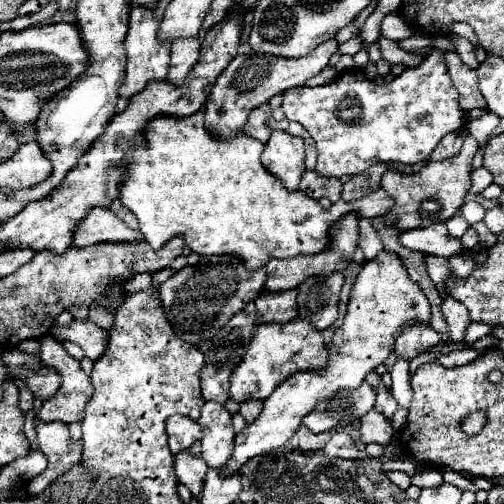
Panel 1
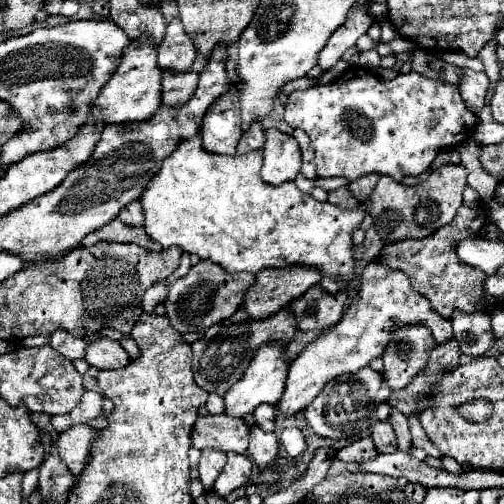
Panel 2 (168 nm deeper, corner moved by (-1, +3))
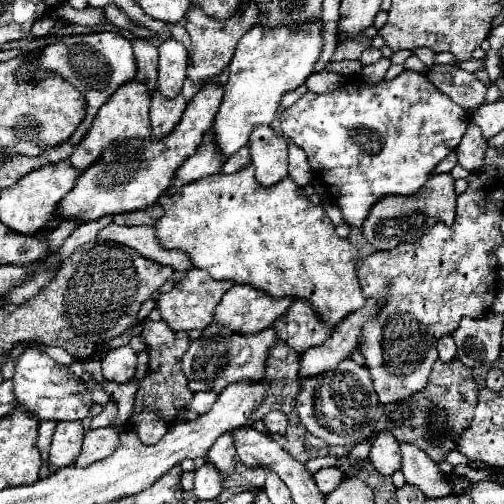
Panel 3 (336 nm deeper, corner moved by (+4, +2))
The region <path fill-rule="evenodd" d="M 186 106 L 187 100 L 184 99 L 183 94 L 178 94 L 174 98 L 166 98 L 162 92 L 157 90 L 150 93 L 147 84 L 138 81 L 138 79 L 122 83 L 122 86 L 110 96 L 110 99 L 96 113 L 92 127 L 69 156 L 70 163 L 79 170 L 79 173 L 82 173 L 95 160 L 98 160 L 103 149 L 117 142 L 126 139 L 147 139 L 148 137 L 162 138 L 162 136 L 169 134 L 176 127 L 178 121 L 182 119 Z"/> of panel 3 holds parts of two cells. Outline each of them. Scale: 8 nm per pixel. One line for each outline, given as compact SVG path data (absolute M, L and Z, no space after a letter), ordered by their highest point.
M138 79L122 83L122 86L110 96L110 99L101 106L92 122L92 127L78 143L74 152L69 156L79 173L86 170L95 160L98 160L103 149L126 139L147 139L151 137L150 124L151 93L148 86Z
M157 90L151 93L150 124L151 137L162 138L169 134L182 115L187 106L187 100L183 94L174 98L166 98Z

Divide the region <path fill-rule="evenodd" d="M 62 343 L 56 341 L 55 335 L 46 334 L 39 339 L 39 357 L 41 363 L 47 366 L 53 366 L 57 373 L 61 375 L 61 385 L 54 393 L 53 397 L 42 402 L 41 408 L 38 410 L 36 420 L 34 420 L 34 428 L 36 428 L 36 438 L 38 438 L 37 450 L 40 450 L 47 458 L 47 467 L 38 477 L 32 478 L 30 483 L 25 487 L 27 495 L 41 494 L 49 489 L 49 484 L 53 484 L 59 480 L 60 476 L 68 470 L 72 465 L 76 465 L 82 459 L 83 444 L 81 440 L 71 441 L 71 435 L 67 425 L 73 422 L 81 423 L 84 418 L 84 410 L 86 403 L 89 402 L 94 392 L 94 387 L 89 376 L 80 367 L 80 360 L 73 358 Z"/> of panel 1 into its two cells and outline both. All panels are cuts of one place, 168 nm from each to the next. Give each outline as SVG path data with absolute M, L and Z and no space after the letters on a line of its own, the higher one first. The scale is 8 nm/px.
M46 334L39 339L39 357L41 363L46 363L47 366L53 366L57 373L61 375L61 385L54 393L53 397L42 402L41 408L38 410L37 419L44 422L60 421L65 425L73 422L81 423L84 418L84 410L86 403L89 402L94 392L94 387L89 376L80 367L80 360L73 358L62 343L56 341L55 335Z
M34 420L37 450L47 458L47 467L38 477L32 478L25 487L27 495L41 494L49 489L49 484L59 480L60 476L72 465L82 459L83 444L81 440L71 441L67 425L60 421L44 422Z

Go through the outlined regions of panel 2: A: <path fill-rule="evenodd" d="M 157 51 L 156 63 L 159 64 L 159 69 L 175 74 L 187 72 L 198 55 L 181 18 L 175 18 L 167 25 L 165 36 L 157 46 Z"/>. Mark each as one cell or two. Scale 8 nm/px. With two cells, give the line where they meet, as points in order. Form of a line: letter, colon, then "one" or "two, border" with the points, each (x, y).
A: one

